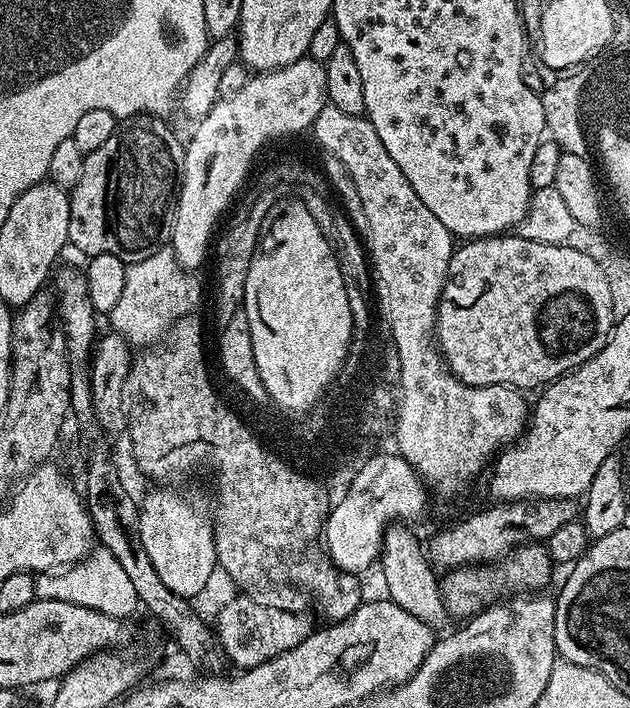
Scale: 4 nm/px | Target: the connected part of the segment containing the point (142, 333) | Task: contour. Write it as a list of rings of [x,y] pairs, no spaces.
[[[162,246],[142,262],[127,265],[126,270],[122,296],[109,312],[108,320],[109,327],[133,347],[148,348],[159,343],[177,321],[198,310],[202,288],[198,281],[188,279],[189,273],[182,268],[170,246]]]

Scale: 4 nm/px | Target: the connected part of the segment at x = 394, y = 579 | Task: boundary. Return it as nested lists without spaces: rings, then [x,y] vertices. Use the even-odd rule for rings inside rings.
[[[396,522],[384,532],[384,540],[380,544],[378,569],[380,568],[381,574],[384,575],[384,588],[388,591],[385,593],[387,599],[392,600],[398,606],[402,606],[402,610],[406,610],[406,614],[414,614],[414,618],[418,618],[424,624],[437,626],[436,624],[446,620],[446,605],[444,596],[440,593],[440,580],[432,565],[428,563],[426,548],[422,540],[419,540],[408,528],[411,527]]]

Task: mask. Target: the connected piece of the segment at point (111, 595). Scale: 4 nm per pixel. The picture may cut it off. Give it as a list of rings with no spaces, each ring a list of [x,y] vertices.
[[[103,548],[93,549],[91,555],[77,564],[41,577],[37,597],[44,600],[72,602],[123,620],[140,606],[133,583],[127,577],[122,565],[110,551]]]

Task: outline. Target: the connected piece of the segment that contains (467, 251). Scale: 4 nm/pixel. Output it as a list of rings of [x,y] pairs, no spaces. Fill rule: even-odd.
[[[497,234],[494,236],[482,236],[479,238],[468,238],[463,241],[464,244],[455,249],[448,263],[448,273],[444,279],[444,285],[442,286],[442,294],[440,295],[440,301],[436,307],[436,327],[434,329],[434,339],[438,345],[438,352],[444,358],[444,363],[448,365],[450,371],[456,375],[460,381],[468,385],[469,388],[481,388],[482,386],[490,386],[491,384],[504,384],[508,388],[514,388],[517,390],[525,390],[524,388],[536,388],[541,386],[547,386],[552,383],[553,380],[559,380],[561,376],[567,376],[578,366],[582,366],[590,358],[594,358],[604,348],[604,343],[608,341],[609,336],[612,334],[614,327],[614,321],[611,314],[611,300],[609,283],[606,282],[606,275],[602,274],[602,266],[592,257],[592,252],[586,250],[583,252],[580,248],[572,248],[571,243],[567,244],[543,244],[542,242],[530,242],[530,238],[522,238],[519,234]]]

